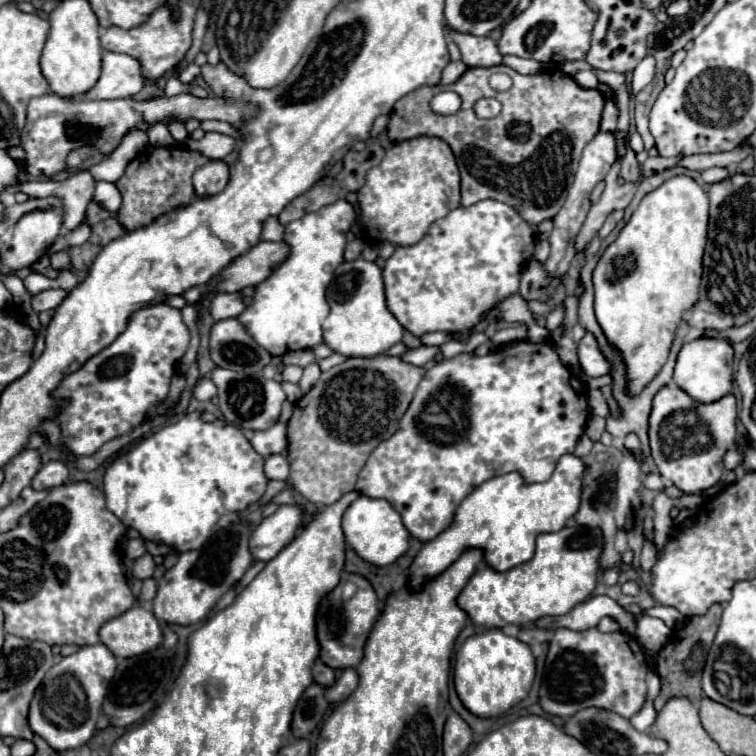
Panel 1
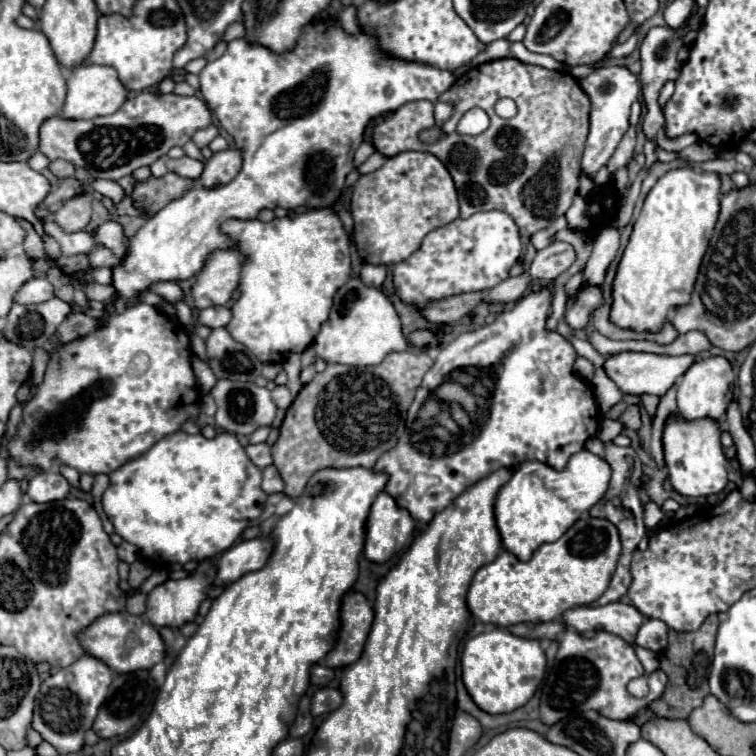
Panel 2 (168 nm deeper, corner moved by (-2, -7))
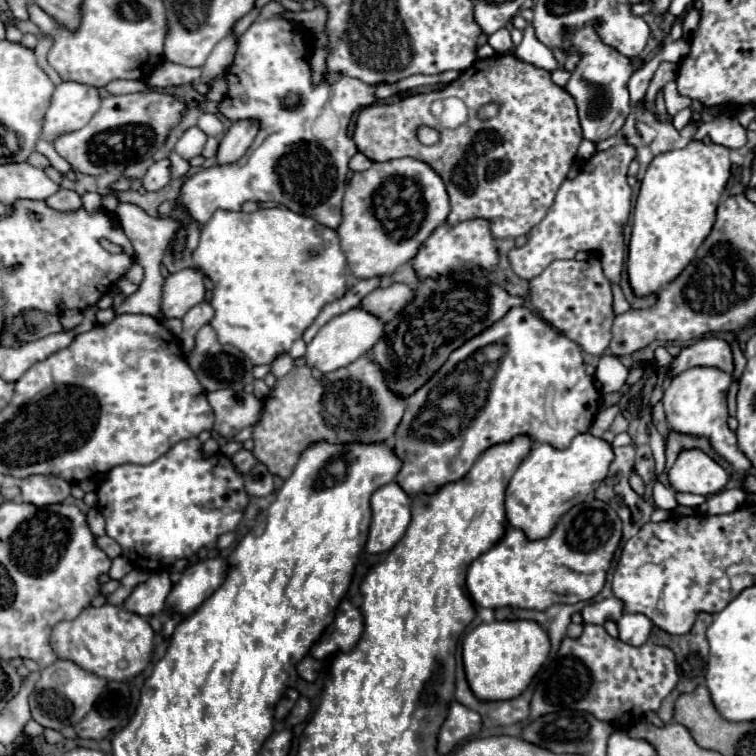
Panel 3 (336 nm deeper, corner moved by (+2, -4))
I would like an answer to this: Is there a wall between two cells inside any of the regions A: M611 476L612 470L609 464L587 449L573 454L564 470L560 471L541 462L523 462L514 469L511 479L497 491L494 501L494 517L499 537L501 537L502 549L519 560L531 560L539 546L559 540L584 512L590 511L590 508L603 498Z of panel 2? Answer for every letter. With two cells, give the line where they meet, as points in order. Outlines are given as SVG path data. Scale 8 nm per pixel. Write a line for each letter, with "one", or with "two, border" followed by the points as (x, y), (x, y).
A: one

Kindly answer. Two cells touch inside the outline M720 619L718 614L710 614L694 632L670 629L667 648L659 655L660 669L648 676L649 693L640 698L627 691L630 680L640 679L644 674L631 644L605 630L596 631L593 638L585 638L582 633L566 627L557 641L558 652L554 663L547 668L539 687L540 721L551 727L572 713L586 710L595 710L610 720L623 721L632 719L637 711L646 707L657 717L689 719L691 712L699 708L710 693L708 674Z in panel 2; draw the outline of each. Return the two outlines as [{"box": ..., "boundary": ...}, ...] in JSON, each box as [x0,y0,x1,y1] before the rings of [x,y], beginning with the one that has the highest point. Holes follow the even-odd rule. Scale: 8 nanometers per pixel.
[{"box":[648,614,721,719],"boundary":[[[710,614],[694,632],[670,629],[667,648],[659,655],[660,670],[666,673],[668,683],[661,698],[653,701],[648,707],[654,716],[689,719],[691,712],[703,704],[704,698],[710,693],[708,674],[714,657],[720,619],[721,616],[718,614]]]},{"box":[539,627,668,727],"boundary":[[[566,627],[557,645],[558,652],[554,663],[547,668],[544,681],[539,687],[541,689],[539,719],[548,727],[572,713],[586,710],[595,710],[610,720],[630,720],[637,711],[649,707],[653,701],[661,698],[668,683],[666,673],[658,669],[648,676],[649,693],[640,698],[632,696],[627,691],[627,686],[633,678],[640,679],[644,669],[631,644],[611,632],[599,630],[596,631],[595,637],[585,638],[582,633]]]}]

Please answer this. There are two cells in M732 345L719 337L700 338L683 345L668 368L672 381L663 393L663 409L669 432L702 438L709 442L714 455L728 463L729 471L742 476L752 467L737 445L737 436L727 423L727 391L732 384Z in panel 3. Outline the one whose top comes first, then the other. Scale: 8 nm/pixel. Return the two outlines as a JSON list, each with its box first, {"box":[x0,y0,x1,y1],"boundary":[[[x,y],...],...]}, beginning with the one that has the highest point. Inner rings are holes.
[{"box":[667,337,733,378],"boundary":[[[719,337],[700,338],[683,345],[668,368],[667,376],[675,378],[679,373],[693,367],[715,367],[722,369],[728,375],[733,374],[732,345]]]},{"box":[663,367,752,476],"boundary":[[[693,367],[679,373],[664,390],[663,409],[669,432],[702,438],[709,442],[714,455],[728,463],[729,471],[742,476],[752,467],[737,445],[737,436],[727,423],[727,391],[732,384],[732,375],[715,367]]]}]

